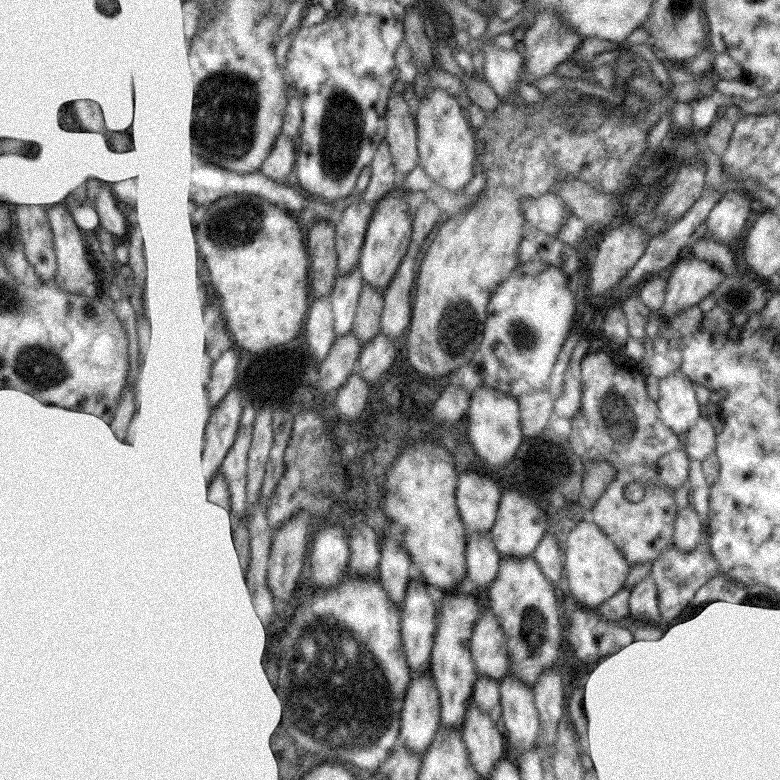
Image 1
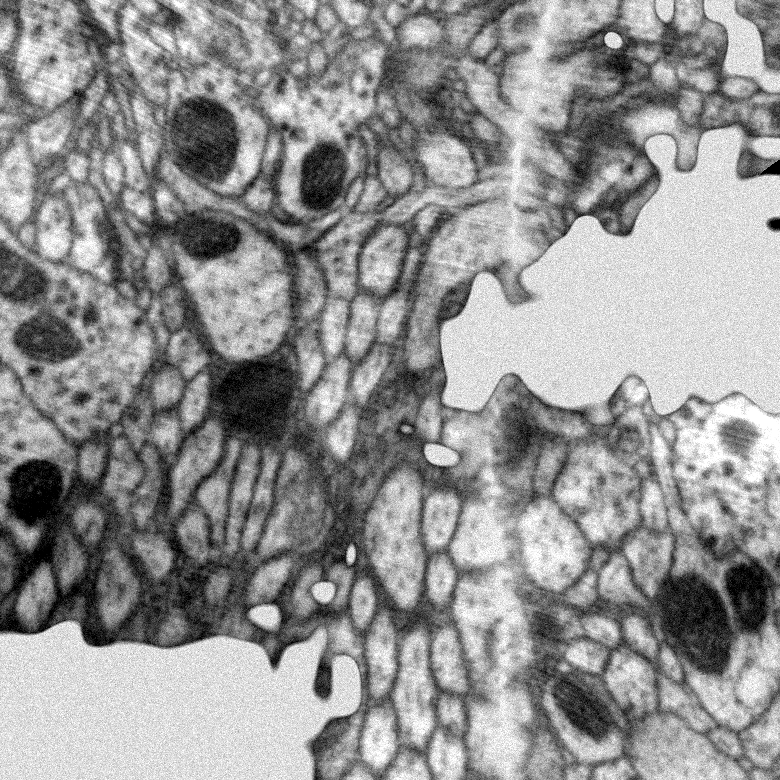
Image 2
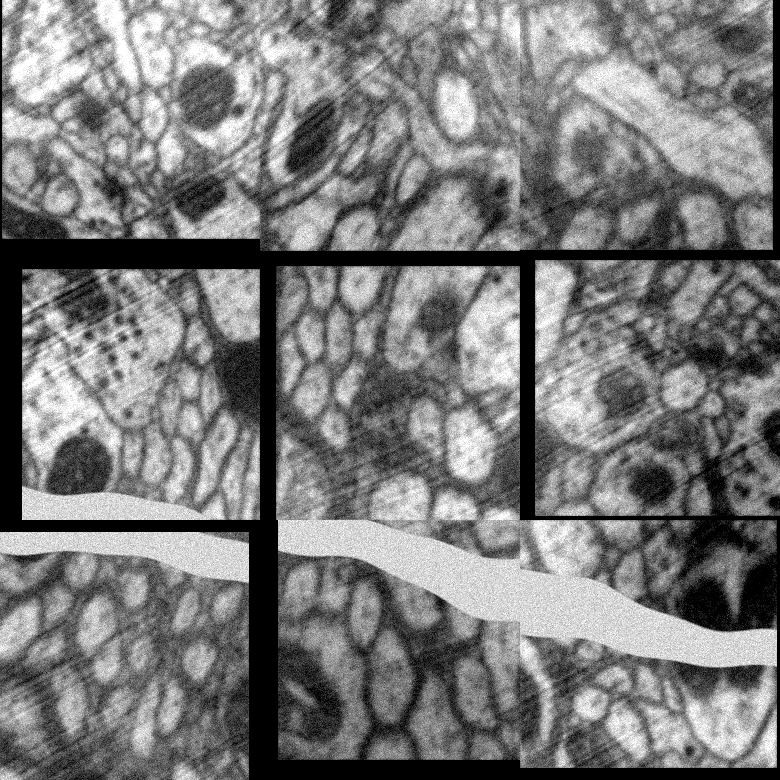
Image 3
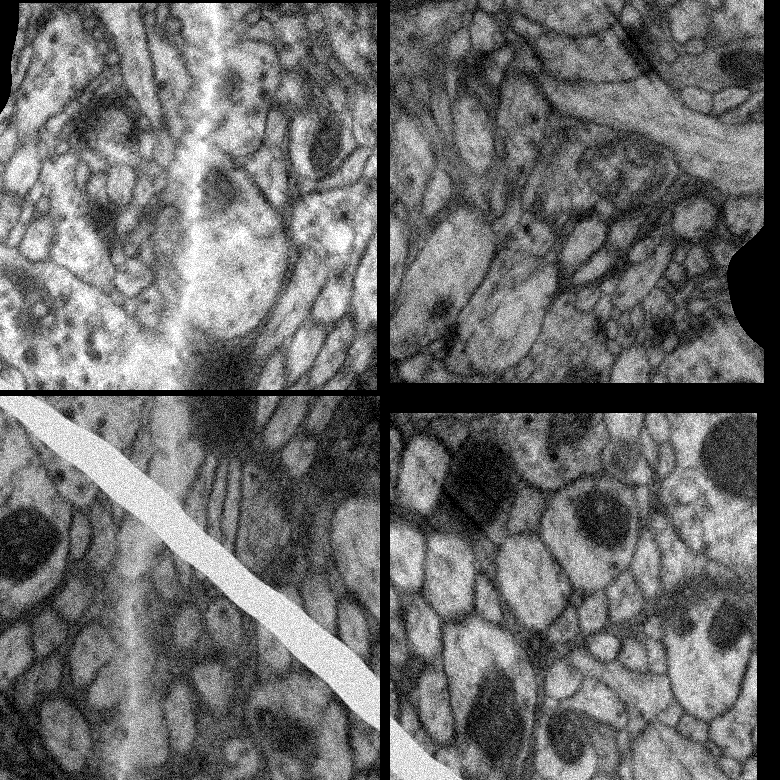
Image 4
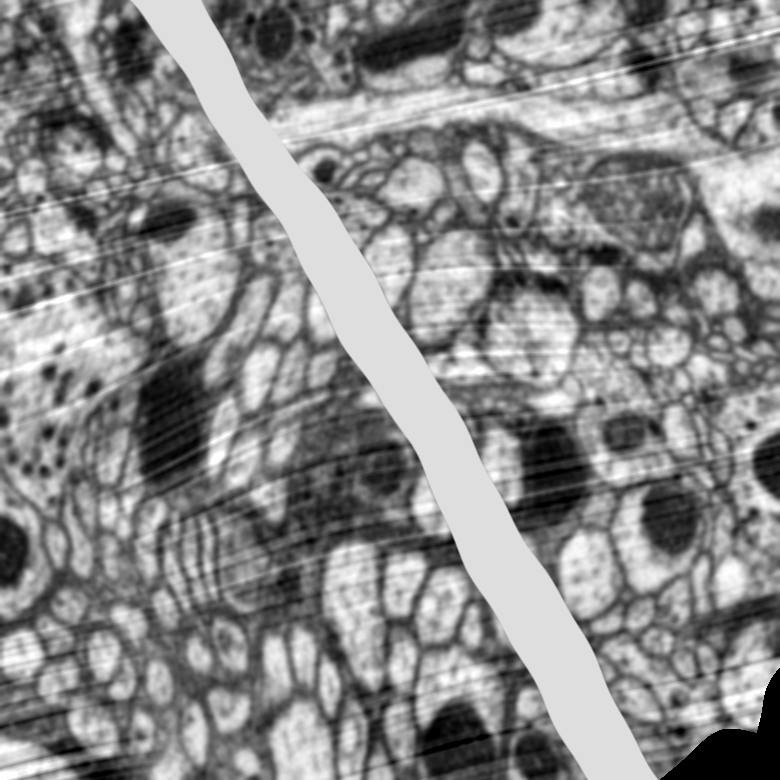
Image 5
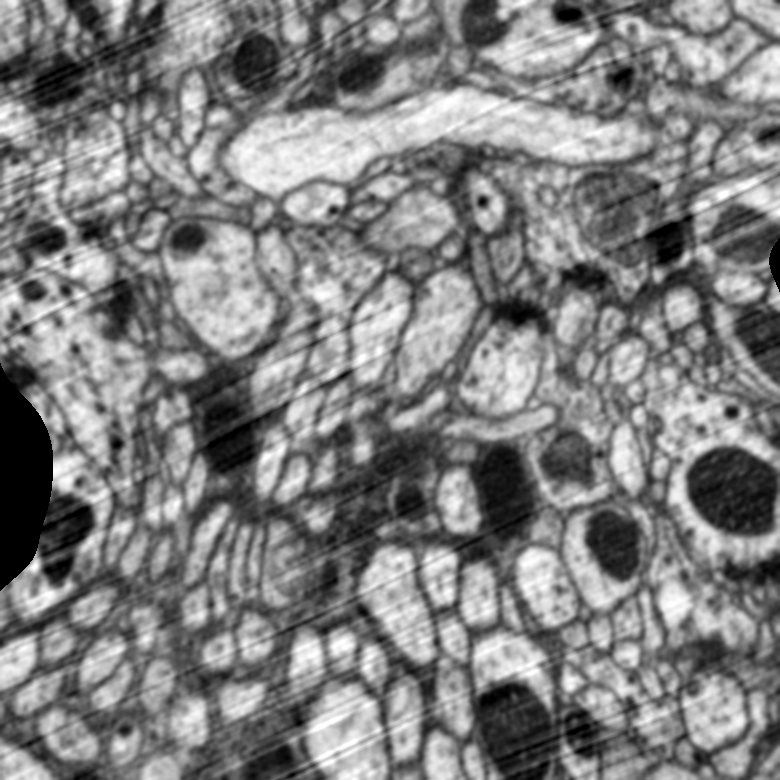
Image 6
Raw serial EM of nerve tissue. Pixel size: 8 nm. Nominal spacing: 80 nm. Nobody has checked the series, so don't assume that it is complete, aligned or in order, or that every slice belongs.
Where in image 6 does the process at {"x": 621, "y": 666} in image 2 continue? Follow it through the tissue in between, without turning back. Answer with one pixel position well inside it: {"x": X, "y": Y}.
{"x": 604, "y": 708}

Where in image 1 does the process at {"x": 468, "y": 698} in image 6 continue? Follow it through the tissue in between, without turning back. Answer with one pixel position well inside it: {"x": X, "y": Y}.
{"x": 487, "y": 647}

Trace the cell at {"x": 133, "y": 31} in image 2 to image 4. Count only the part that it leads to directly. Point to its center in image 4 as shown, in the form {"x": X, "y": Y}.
{"x": 173, "y": 81}

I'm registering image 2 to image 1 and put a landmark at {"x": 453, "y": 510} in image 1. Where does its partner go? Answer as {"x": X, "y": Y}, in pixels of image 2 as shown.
{"x": 419, "y": 515}

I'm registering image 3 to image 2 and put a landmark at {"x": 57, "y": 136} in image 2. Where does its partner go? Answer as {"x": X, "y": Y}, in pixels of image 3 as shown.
{"x": 60, "y": 122}

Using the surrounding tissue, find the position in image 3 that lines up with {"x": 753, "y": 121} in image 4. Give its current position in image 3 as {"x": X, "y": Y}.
{"x": 730, "y": 109}

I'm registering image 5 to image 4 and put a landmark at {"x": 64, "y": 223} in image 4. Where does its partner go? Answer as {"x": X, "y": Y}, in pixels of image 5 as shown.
{"x": 46, "y": 217}

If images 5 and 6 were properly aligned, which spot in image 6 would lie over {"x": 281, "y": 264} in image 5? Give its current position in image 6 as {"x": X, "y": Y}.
{"x": 325, "y": 282}

